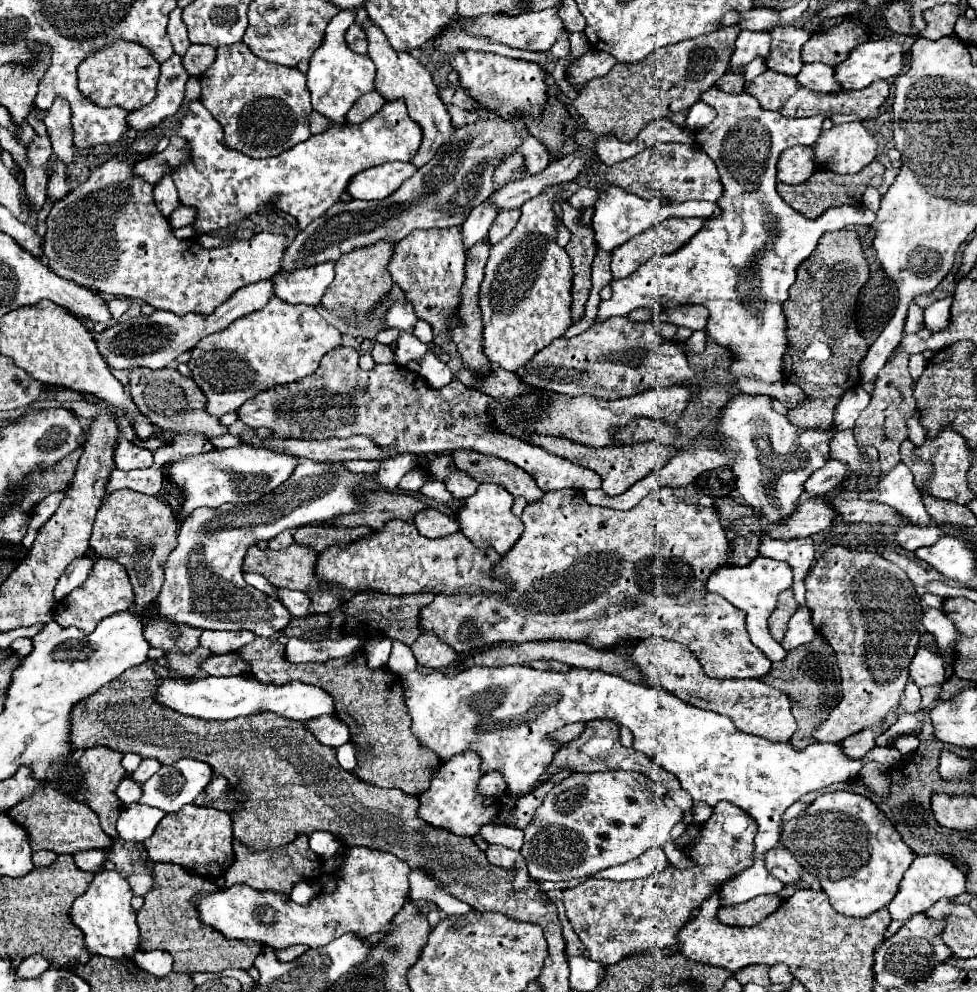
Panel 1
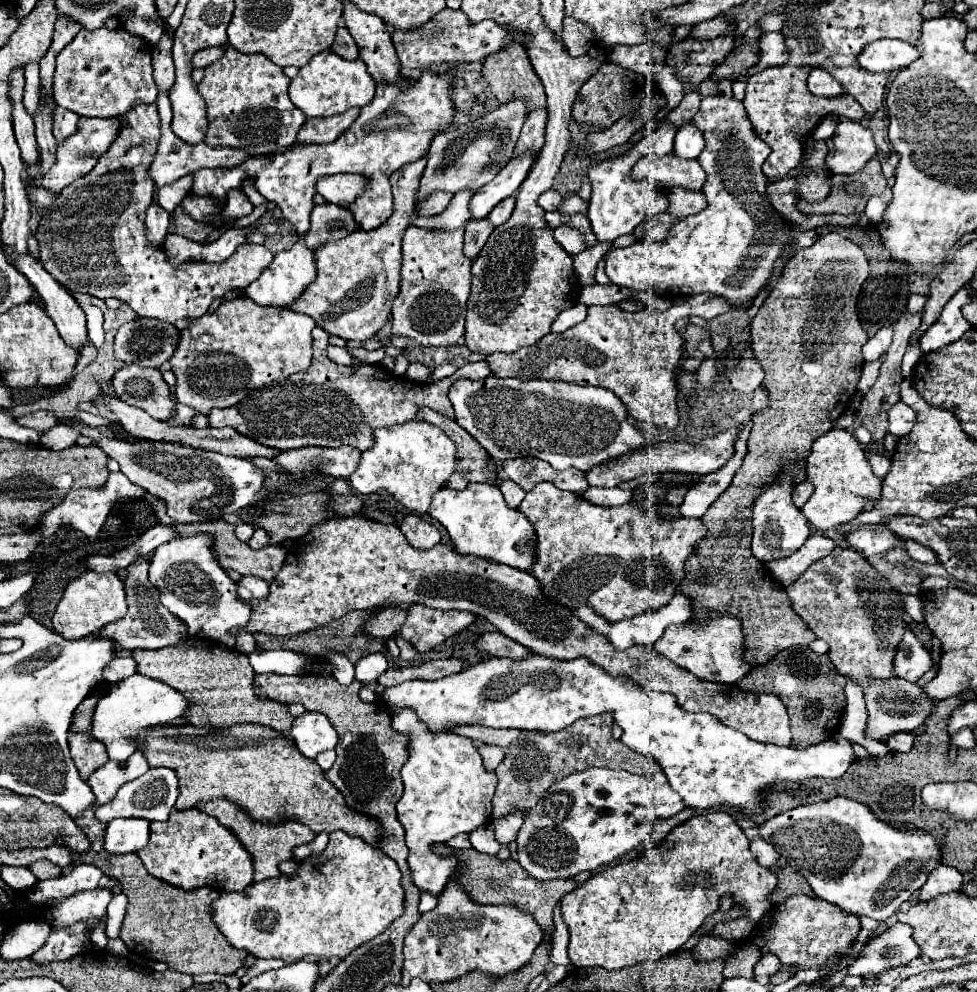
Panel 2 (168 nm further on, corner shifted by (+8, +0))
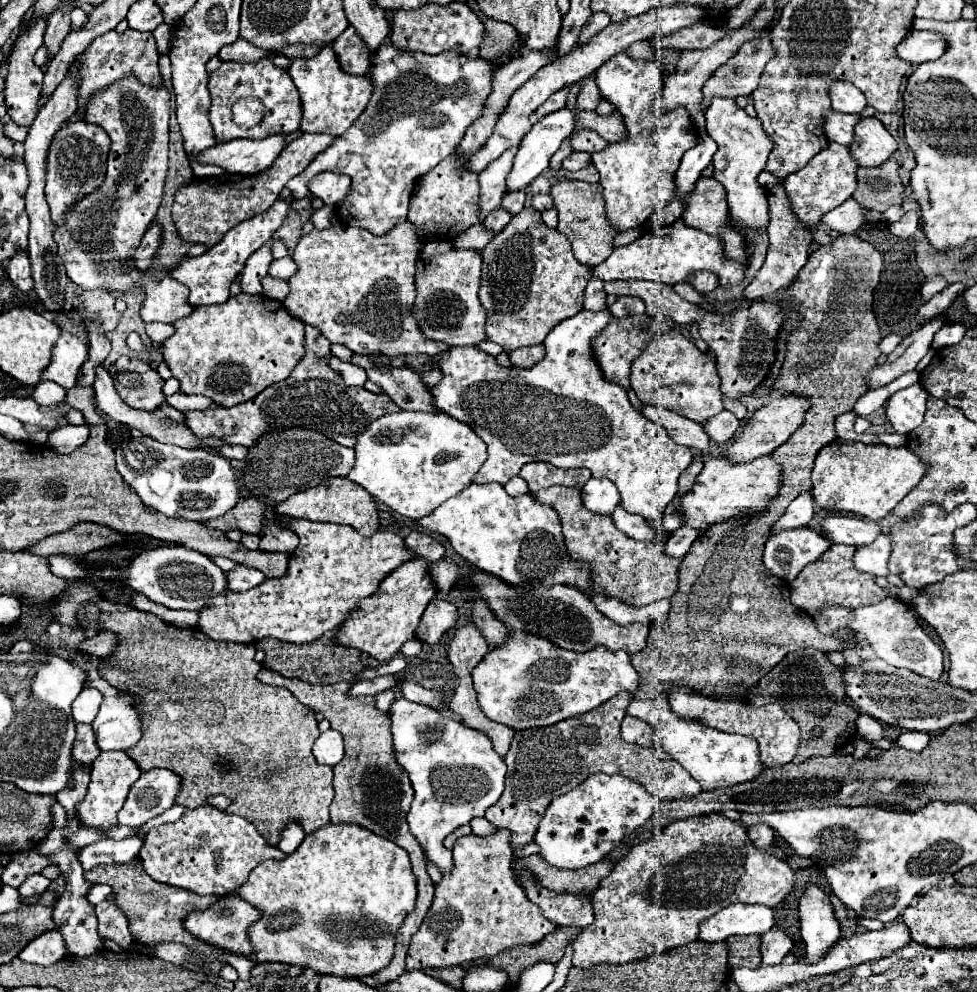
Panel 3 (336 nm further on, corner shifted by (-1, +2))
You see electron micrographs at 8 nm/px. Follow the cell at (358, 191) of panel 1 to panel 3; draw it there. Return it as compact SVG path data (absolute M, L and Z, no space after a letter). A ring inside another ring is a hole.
M323 171L309 181L309 191L313 197L319 197L325 205L335 207L345 199L349 185L351 185L351 179L347 175Z

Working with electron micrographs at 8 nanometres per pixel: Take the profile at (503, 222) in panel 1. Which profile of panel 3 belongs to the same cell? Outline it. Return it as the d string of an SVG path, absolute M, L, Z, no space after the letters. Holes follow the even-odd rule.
M511 191L511 193L505 193L501 207L507 209L511 215L517 215L525 207L525 201L527 201L525 191Z

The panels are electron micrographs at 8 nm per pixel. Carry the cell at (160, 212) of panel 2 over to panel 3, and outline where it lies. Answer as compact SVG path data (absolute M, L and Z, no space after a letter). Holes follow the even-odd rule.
M153 223L147 229L139 249L135 251L135 267L137 269L147 269L151 265L157 249L159 249L159 245L161 245L161 227L157 223Z

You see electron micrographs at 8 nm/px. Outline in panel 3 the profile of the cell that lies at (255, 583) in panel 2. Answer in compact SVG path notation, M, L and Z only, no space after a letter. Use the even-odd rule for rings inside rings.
M237 565L235 569L231 569L227 573L227 587L231 591L247 591L247 589L253 589L255 585L259 585L263 579L265 579L265 575L261 571L257 571L255 567Z

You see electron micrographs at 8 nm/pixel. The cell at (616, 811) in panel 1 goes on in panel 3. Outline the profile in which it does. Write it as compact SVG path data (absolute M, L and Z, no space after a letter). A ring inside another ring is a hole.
M591 775L581 785L571 789L569 793L557 797L547 807L543 821L537 829L535 843L541 847L541 857L559 869L583 869L591 863L601 861L605 855L609 855L627 835L631 835L635 829L643 827L647 819L653 817L659 801L639 783L623 777L623 775Z

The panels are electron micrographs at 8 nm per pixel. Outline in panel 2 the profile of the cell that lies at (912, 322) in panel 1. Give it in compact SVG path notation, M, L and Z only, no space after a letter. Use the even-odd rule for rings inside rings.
M910 295L908 305L906 305L906 315L922 313L924 311L924 303L926 303L926 297L924 295Z

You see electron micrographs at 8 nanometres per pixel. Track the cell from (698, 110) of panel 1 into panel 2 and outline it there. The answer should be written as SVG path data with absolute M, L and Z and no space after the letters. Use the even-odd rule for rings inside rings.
M684 123L674 139L674 153L684 157L684 159L696 159L704 149L704 137L694 123Z

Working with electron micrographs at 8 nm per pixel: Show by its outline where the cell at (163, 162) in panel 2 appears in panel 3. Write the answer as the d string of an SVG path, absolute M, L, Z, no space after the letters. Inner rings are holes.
M285 137L255 139L233 139L229 143L217 143L215 147L201 153L203 163L213 163L227 173L255 175L267 169L287 145Z

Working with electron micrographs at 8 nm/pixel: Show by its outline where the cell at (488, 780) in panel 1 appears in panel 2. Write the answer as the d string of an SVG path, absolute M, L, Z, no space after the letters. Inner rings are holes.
M482 745L478 751L480 751L484 767L488 771L494 771L498 767L498 763L504 759L504 751L500 747L496 747L496 745Z

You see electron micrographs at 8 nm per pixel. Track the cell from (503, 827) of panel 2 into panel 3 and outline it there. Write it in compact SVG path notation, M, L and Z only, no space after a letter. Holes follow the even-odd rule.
M497 829L489 837L477 837L471 833L467 837L461 837L453 845L453 869L451 873L443 873L443 879L435 885L433 905L427 911L427 917L423 919L419 931L413 935L409 943L407 971L427 969L427 967L465 965L477 959L491 959L505 949L537 943L555 929L555 923L543 917L541 909L525 897L525 891L515 879L511 869L513 851L509 845L509 837L511 837L511 831Z

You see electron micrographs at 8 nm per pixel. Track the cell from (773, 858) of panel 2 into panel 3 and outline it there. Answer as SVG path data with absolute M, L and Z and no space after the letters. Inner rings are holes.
M757 823L757 825L751 825L747 829L747 835L749 839L759 847L759 849L771 849L773 843L775 843L775 833L769 825L765 823Z

